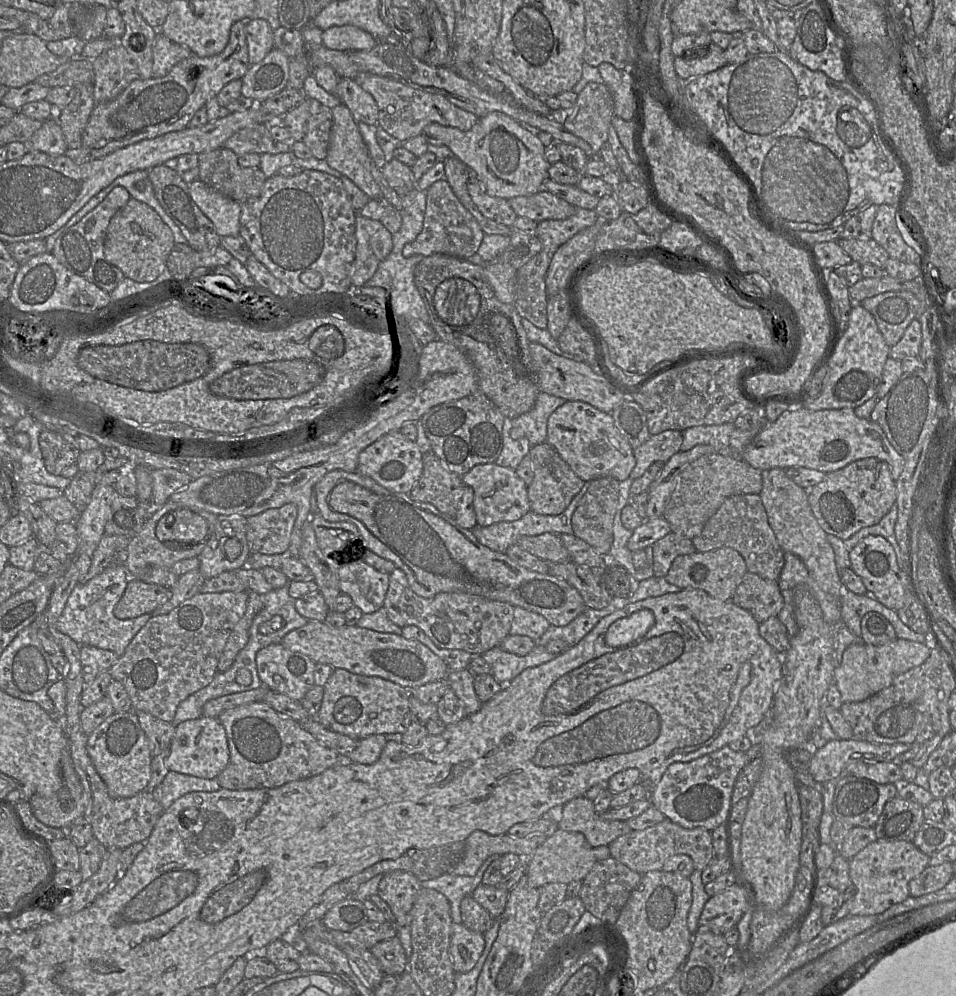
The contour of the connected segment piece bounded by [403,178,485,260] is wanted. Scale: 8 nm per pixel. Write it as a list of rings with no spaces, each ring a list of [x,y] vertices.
[[[444,178],[436,181],[425,193],[426,211],[423,229],[414,241],[404,246],[403,255],[428,257],[434,254],[445,254],[467,260],[476,254],[485,233],[472,214],[455,196],[447,180]]]

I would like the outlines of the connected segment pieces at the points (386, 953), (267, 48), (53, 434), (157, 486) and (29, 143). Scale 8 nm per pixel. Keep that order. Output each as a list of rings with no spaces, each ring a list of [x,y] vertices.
[[[398,936],[375,944],[370,951],[379,961],[385,975],[400,976],[408,971],[409,961]]]
[[[249,19],[246,21],[245,35],[250,65],[261,62],[274,48],[273,31],[264,19]]]
[[[43,430],[39,445],[46,470],[52,475],[61,475],[68,466],[76,463],[81,451],[66,442],[58,431]]]
[[[173,468],[152,469],[151,477],[154,507],[163,506],[174,492],[193,480],[188,474]]]
[[[53,118],[43,122],[42,126],[23,144],[28,153],[42,152],[49,155],[68,153],[62,129]]]

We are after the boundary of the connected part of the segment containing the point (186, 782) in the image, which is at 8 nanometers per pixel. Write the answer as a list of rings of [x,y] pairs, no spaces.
[[[169,770],[164,780],[153,790],[152,794],[155,800],[166,810],[175,800],[189,792],[213,792],[220,788],[216,778],[204,779]]]

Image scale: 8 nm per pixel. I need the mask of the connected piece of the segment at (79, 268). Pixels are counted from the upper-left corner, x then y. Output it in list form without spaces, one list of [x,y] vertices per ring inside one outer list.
[[[115,187],[94,209],[61,234],[52,250],[53,256],[67,269],[110,293],[124,279],[122,271],[109,263],[104,255],[104,241],[110,220],[130,200],[128,191]]]

